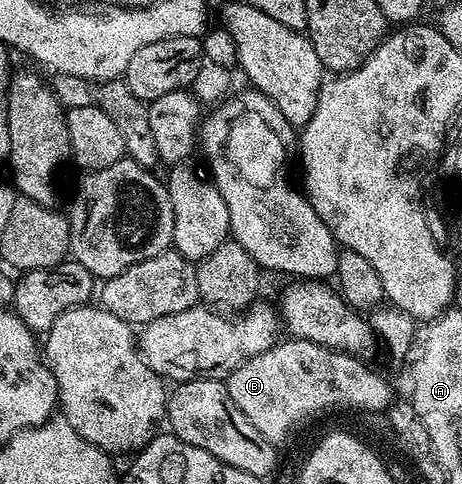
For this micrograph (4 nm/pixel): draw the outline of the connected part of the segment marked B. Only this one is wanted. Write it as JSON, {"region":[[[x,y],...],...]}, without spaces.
{"region":[[[282,339],[268,351],[240,363],[240,367],[228,374],[224,384],[232,395],[232,403],[244,411],[248,423],[278,447],[298,425],[306,424],[306,413],[322,409],[322,406],[349,404],[378,408],[389,405],[392,402],[389,383],[366,364],[365,360],[350,353],[329,349],[320,343]]]}

